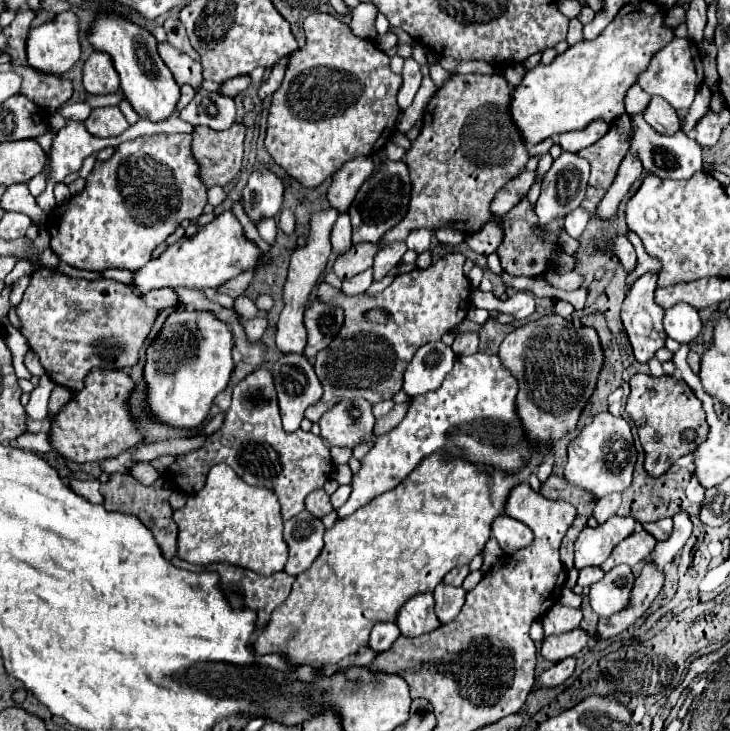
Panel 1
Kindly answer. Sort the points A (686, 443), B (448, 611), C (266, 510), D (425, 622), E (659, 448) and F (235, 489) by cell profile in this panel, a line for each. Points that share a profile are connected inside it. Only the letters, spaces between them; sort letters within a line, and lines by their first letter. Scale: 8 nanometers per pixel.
A E
B
C F
D

